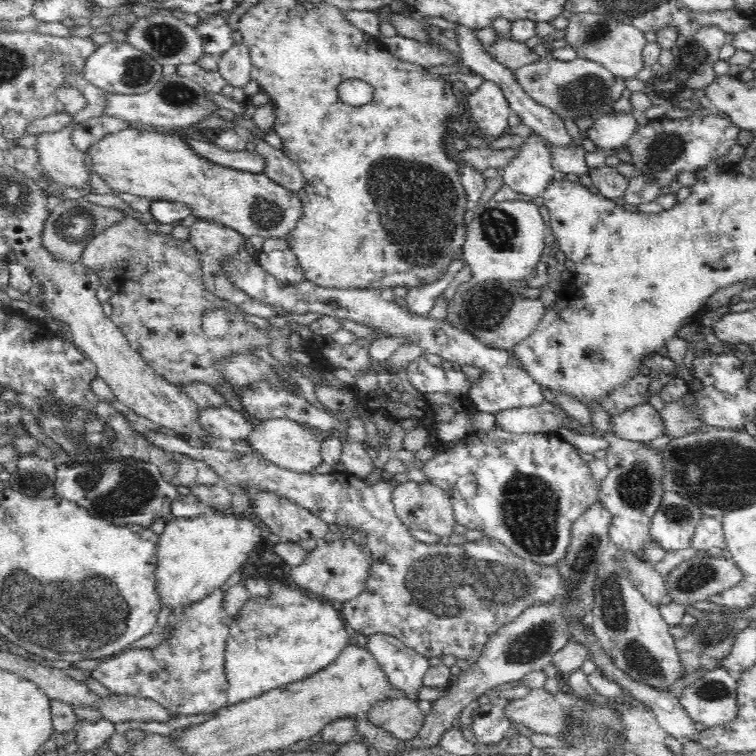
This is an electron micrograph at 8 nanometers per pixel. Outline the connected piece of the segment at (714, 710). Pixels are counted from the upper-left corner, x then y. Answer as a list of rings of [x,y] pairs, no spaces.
[[[721,667],[704,674],[702,678],[698,678],[696,682],[686,687],[679,702],[693,722],[702,722],[707,728],[722,726],[722,724],[728,724],[733,718],[736,718],[737,690],[738,679],[726,668]]]

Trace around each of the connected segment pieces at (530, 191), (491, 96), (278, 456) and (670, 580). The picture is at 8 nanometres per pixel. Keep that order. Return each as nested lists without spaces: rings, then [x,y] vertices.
[[[535,133],[524,139],[520,154],[512,163],[500,171],[504,184],[515,193],[542,198],[543,193],[554,182],[555,169],[547,143]]]
[[[484,79],[479,88],[467,96],[466,101],[472,118],[476,119],[484,133],[492,139],[508,133],[508,116],[512,110],[500,85]]]
[[[266,420],[262,424],[256,425],[246,439],[252,446],[252,450],[255,451],[255,455],[286,470],[298,473],[312,472],[316,466],[323,462],[320,453],[321,442],[308,429],[307,425],[293,420]]]
[[[695,556],[682,562],[672,569],[665,577],[668,595],[672,596],[672,602],[686,606],[694,606],[697,602],[708,601],[710,596],[720,594],[724,590],[734,588],[744,578],[744,571],[738,567],[732,558],[724,556]]]

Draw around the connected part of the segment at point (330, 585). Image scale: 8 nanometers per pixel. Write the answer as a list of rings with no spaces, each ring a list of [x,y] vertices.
[[[337,539],[325,544],[320,543],[308,553],[306,560],[300,566],[287,569],[292,582],[300,585],[301,589],[308,589],[316,595],[324,595],[324,599],[338,600],[344,603],[360,596],[366,590],[366,580],[371,578],[370,570],[373,566],[372,551],[368,546],[360,546],[354,540]]]

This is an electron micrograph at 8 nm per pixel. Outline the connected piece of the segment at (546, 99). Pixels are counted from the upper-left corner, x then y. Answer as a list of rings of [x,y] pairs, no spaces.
[[[549,56],[532,64],[526,64],[514,71],[524,92],[539,105],[550,108],[560,120],[601,119],[613,112],[612,104],[622,98],[626,90],[625,79],[614,76],[607,68],[597,62],[576,57],[572,61],[561,61]]]

